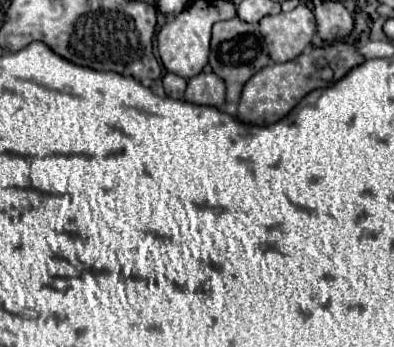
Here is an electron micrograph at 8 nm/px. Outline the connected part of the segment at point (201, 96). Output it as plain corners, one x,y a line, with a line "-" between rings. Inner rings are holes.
199,73
189,79
185,99
189,103
211,105
221,109
225,105
225,81
215,73

